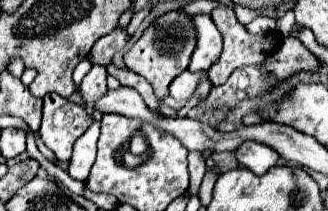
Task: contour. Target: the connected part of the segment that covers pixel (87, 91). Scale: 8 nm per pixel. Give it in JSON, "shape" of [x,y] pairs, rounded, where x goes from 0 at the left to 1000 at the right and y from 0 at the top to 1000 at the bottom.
{"shape":[[[284,308],[277,336],[259,355],[253,393],[247,393],[247,431],[262,479],[262,526],[284,550],[290,469],[302,469],[320,431],[326,431],[326,327],[308,308]]]}

